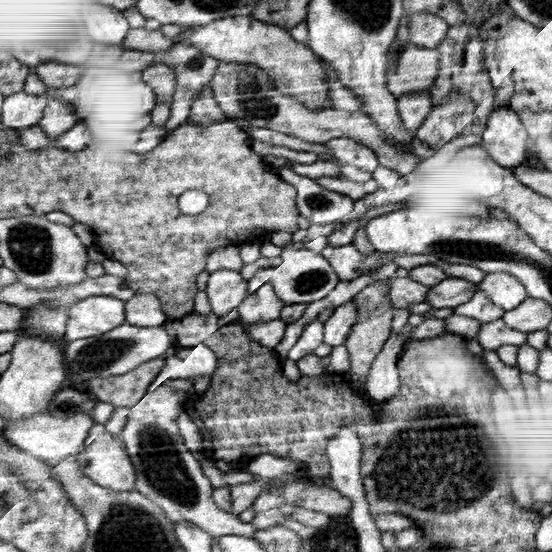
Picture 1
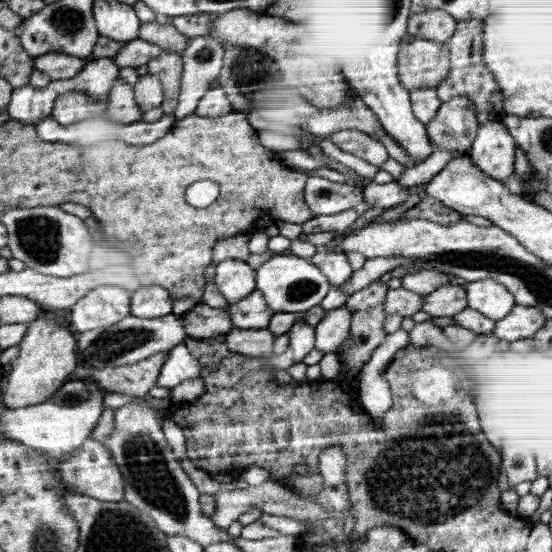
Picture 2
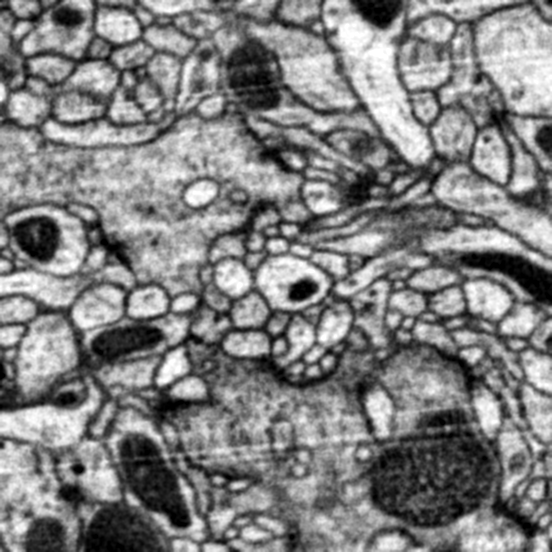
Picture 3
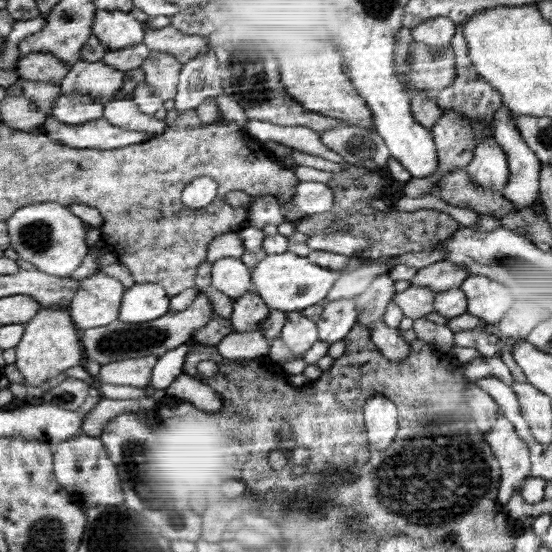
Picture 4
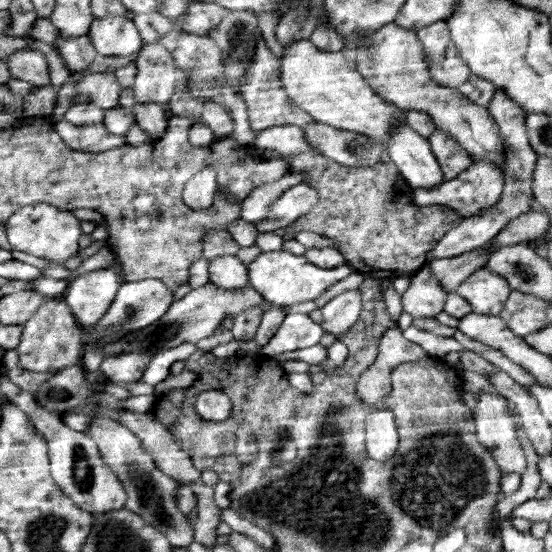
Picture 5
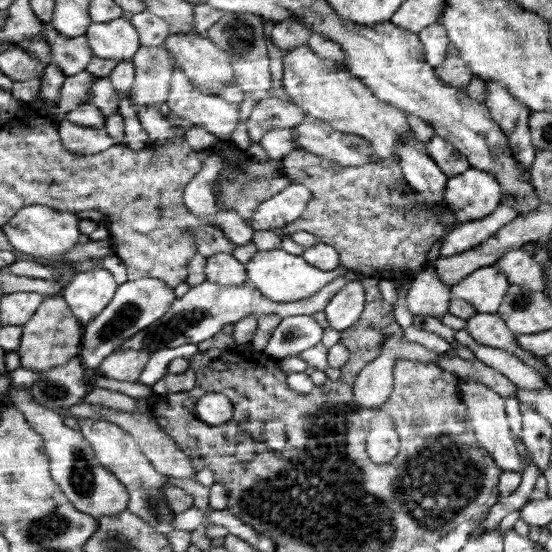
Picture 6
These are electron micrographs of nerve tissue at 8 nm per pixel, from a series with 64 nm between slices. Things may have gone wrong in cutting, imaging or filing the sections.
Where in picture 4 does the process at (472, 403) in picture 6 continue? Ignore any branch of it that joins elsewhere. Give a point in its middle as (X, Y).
(511, 451)

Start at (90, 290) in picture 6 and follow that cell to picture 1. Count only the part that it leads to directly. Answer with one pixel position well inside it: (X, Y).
(100, 314)

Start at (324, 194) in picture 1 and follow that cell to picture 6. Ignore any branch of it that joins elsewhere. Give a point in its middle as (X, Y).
(284, 209)

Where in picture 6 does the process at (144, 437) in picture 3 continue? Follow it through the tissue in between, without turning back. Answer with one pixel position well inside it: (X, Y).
(117, 449)

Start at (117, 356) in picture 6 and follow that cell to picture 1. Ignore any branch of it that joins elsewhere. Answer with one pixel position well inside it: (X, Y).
(125, 391)

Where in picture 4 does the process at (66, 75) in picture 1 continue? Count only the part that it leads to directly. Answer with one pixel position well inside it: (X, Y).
(41, 68)

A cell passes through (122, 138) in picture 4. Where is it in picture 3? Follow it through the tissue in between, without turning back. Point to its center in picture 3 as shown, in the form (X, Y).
(98, 133)

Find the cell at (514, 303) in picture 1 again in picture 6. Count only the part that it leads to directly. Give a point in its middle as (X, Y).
(485, 289)

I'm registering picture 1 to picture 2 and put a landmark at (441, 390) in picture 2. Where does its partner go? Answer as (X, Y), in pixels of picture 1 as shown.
(451, 381)

